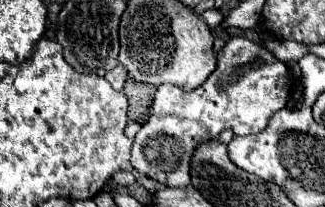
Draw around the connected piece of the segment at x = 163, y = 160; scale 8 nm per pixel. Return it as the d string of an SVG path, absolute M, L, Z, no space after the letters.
M231 37L217 53L217 69L201 87L193 91L181 91L175 85L157 87L149 119L133 141L131 165L163 185L185 189L191 177L191 157L199 143L215 141L225 129L233 129L235 135L261 133L271 117L287 105L293 83L289 67L269 49L247 37Z

